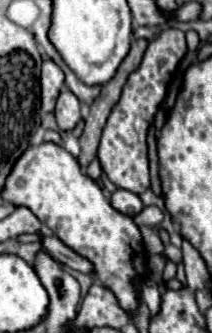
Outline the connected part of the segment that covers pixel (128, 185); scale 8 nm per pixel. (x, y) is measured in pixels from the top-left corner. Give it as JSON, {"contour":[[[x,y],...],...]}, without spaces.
{"contour":[[[167,28],[159,32],[157,38],[149,40],[141,64],[133,70],[123,86],[119,102],[113,106],[107,124],[103,128],[99,144],[99,164],[107,178],[123,190],[141,194],[149,188],[149,158],[147,158],[147,130],[149,124],[167,94],[167,84],[177,70],[181,58],[187,52],[185,32],[177,28]]]}

